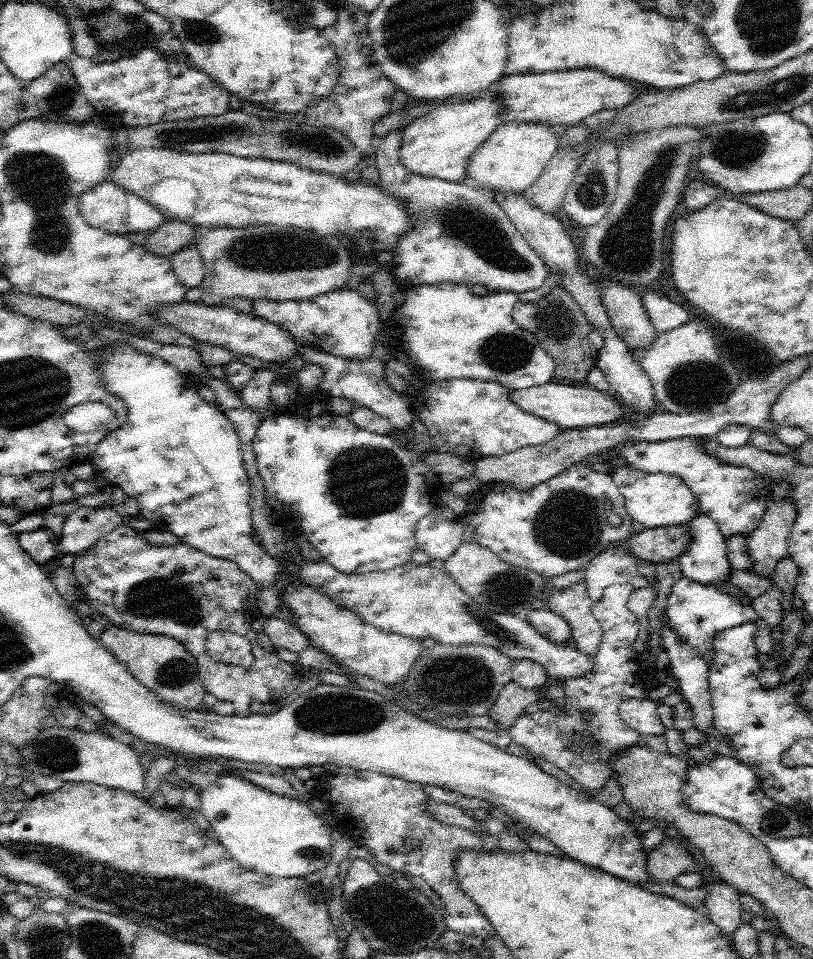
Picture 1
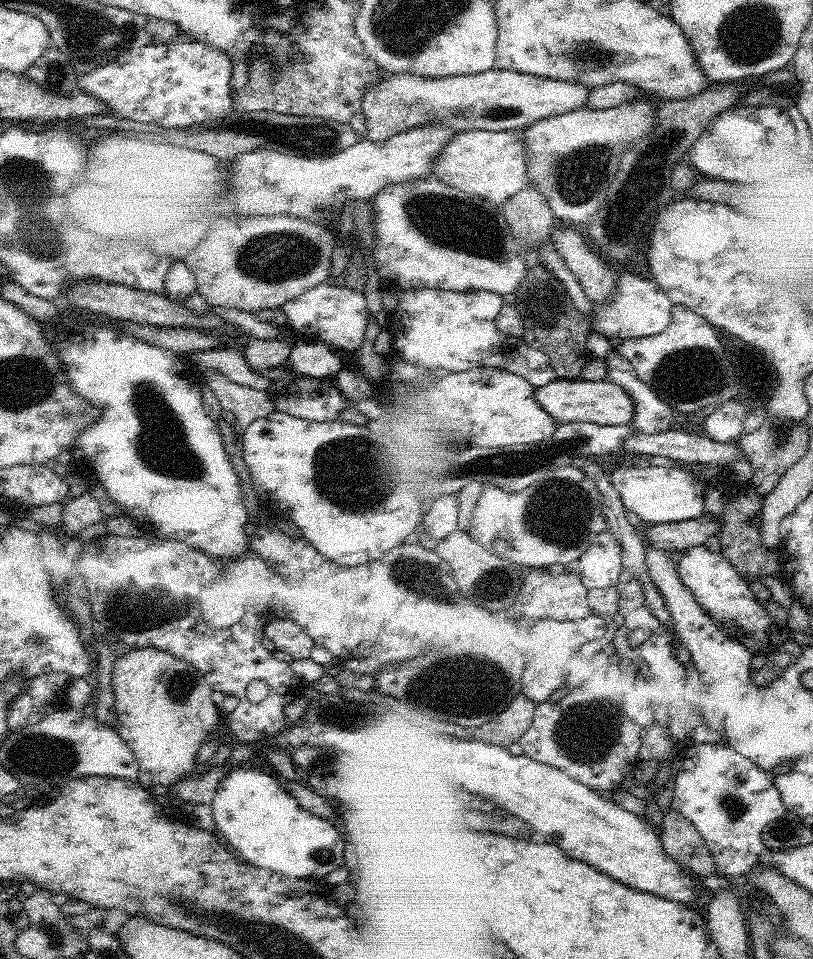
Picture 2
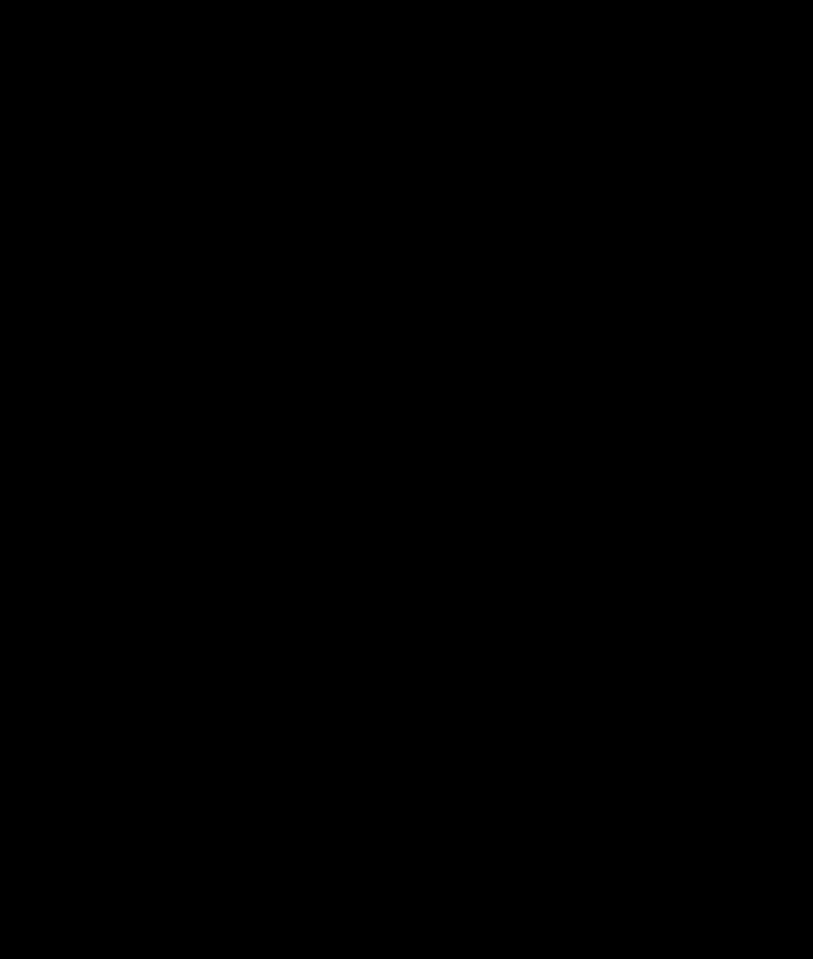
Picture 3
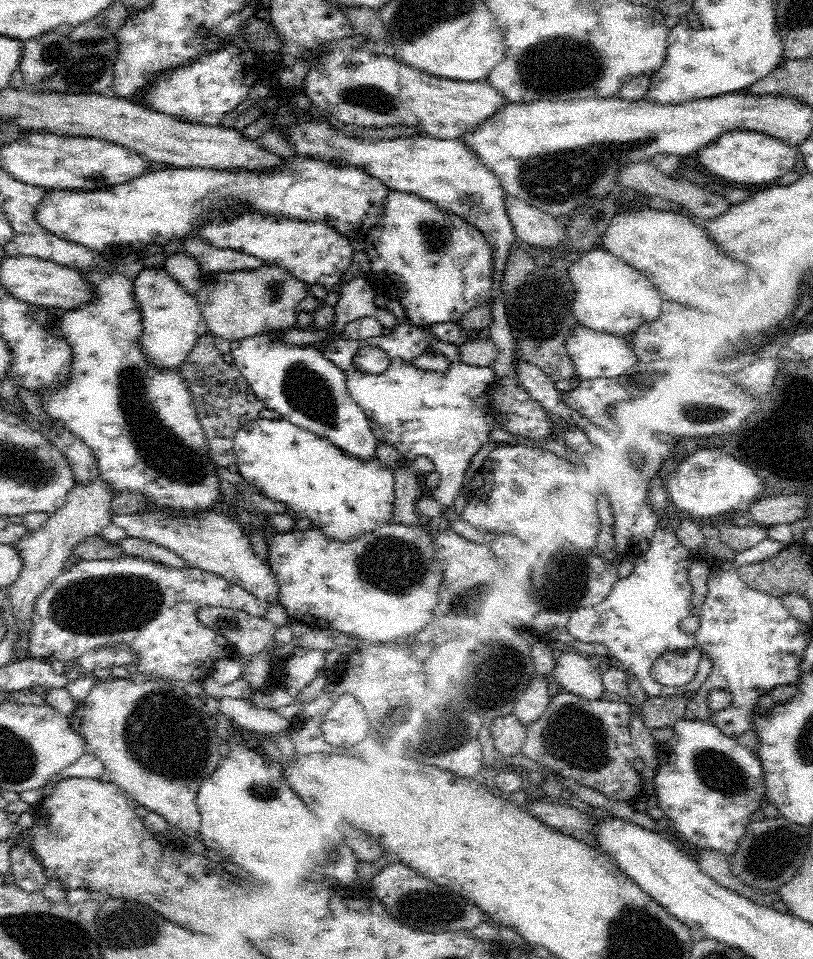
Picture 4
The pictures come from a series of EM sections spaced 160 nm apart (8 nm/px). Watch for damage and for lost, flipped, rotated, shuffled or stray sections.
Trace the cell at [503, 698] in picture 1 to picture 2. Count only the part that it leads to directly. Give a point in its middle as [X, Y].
[514, 723]

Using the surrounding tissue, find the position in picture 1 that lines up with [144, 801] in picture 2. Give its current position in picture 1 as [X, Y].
[136, 799]

